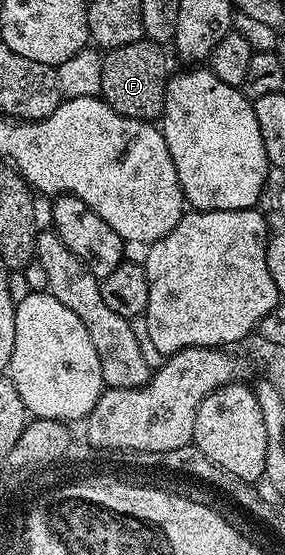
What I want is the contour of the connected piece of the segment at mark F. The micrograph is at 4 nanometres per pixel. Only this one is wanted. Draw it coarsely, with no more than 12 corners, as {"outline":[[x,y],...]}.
{"outline":[[145,38],[102,57],[101,99],[161,121],[166,51]]}

